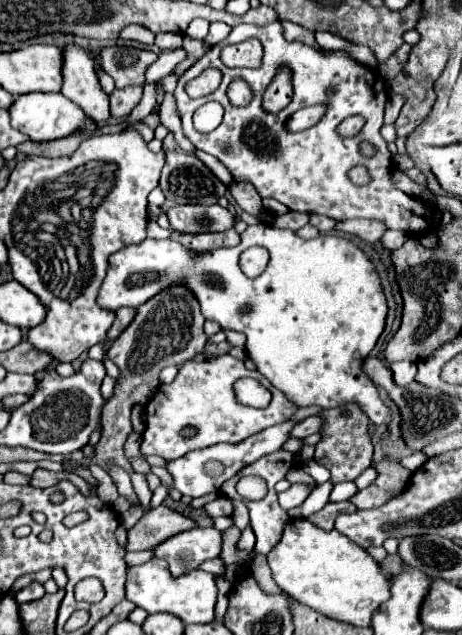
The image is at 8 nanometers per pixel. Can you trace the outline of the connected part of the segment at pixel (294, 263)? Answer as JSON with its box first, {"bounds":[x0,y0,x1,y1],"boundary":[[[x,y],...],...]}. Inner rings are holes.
{"bounds":[98,223,392,427],"boundary":[[[256,223],[250,225],[240,237],[240,245],[232,249],[216,249],[212,253],[200,255],[198,259],[194,253],[188,253],[188,249],[172,239],[146,237],[142,243],[128,245],[110,257],[110,265],[98,293],[98,305],[108,311],[136,307],[148,301],[152,293],[158,293],[168,285],[186,283],[196,293],[206,319],[214,319],[222,325],[222,329],[234,329],[248,337],[246,353],[254,361],[256,369],[296,407],[318,405],[322,409],[332,409],[342,405],[358,405],[374,425],[388,427],[392,421],[392,411],[382,403],[376,385],[362,371],[362,361],[376,345],[388,311],[374,265],[356,245],[336,235],[320,235],[316,239],[304,241],[288,229]],[[254,245],[266,247],[270,261],[260,277],[250,279],[242,273],[238,257],[244,249]],[[244,305],[252,307],[248,315],[242,315]]]}

